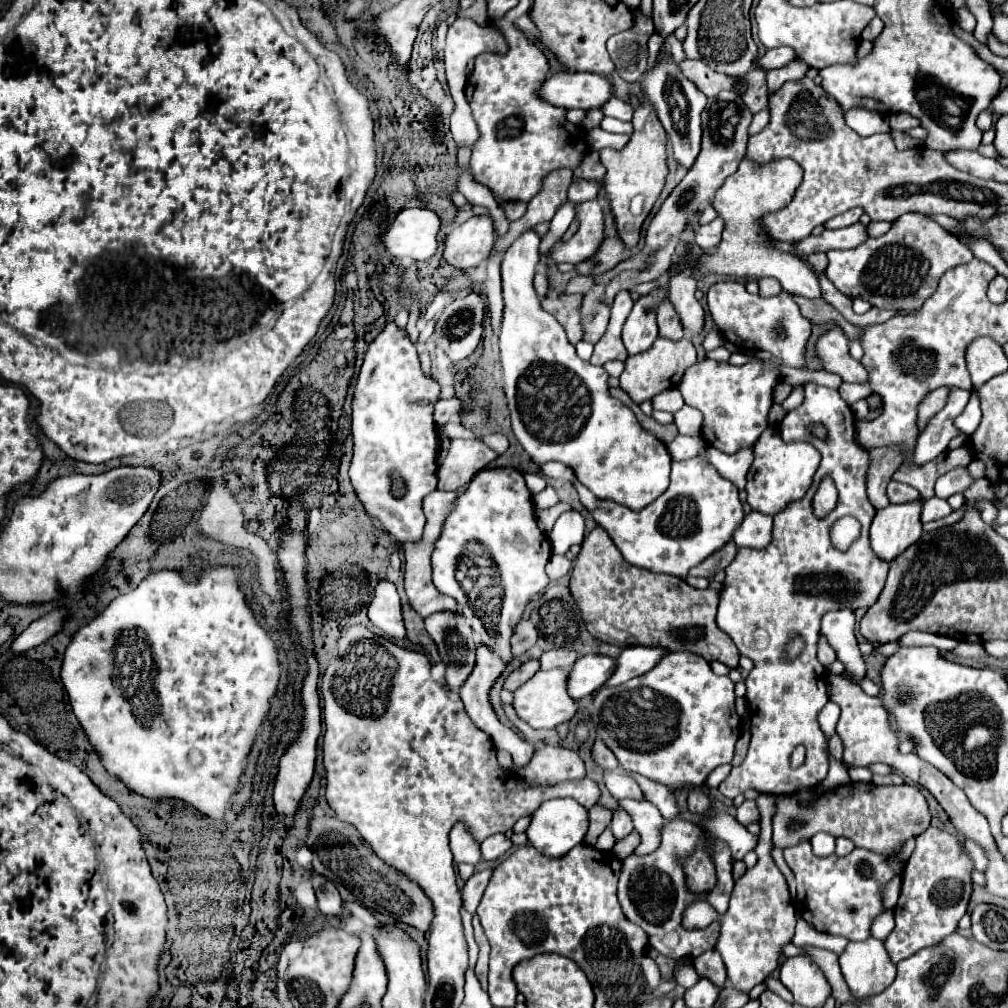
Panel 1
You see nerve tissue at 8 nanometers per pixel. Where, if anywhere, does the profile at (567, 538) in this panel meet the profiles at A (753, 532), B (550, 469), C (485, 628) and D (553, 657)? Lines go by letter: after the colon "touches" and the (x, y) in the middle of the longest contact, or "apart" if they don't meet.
A: apart
B: apart
C: touches (550, 544)
D: apart

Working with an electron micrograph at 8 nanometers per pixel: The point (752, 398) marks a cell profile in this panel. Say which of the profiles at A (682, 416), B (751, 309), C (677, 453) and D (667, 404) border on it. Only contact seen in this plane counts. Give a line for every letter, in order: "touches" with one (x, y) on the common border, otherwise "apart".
A: touches (701, 414)
B: touches (779, 358)
C: touches (704, 438)
D: touches (681, 394)

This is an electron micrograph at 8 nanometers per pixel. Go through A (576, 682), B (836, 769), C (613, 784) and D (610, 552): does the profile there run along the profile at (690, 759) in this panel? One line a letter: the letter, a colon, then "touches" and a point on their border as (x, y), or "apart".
A: touches (595, 691)
B: apart
C: touches (624, 772)
D: touches (692, 652)

